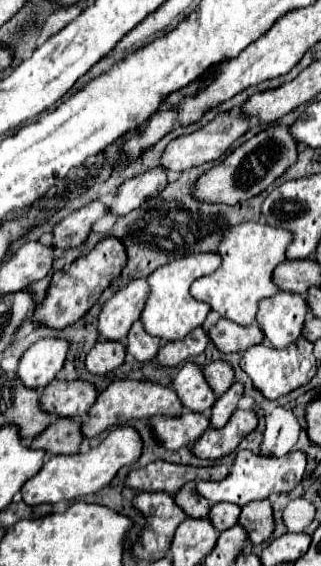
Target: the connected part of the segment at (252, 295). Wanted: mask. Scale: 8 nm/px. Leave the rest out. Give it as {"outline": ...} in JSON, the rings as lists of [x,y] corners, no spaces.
{"outline":[[[241,223],[229,227],[217,247],[217,253],[221,255],[221,265],[213,275],[201,277],[191,285],[193,299],[207,303],[221,317],[237,325],[253,325],[257,303],[279,291],[277,285],[271,283],[271,275],[275,267],[285,261],[285,247],[289,239],[289,231],[281,231],[265,223]]]}

